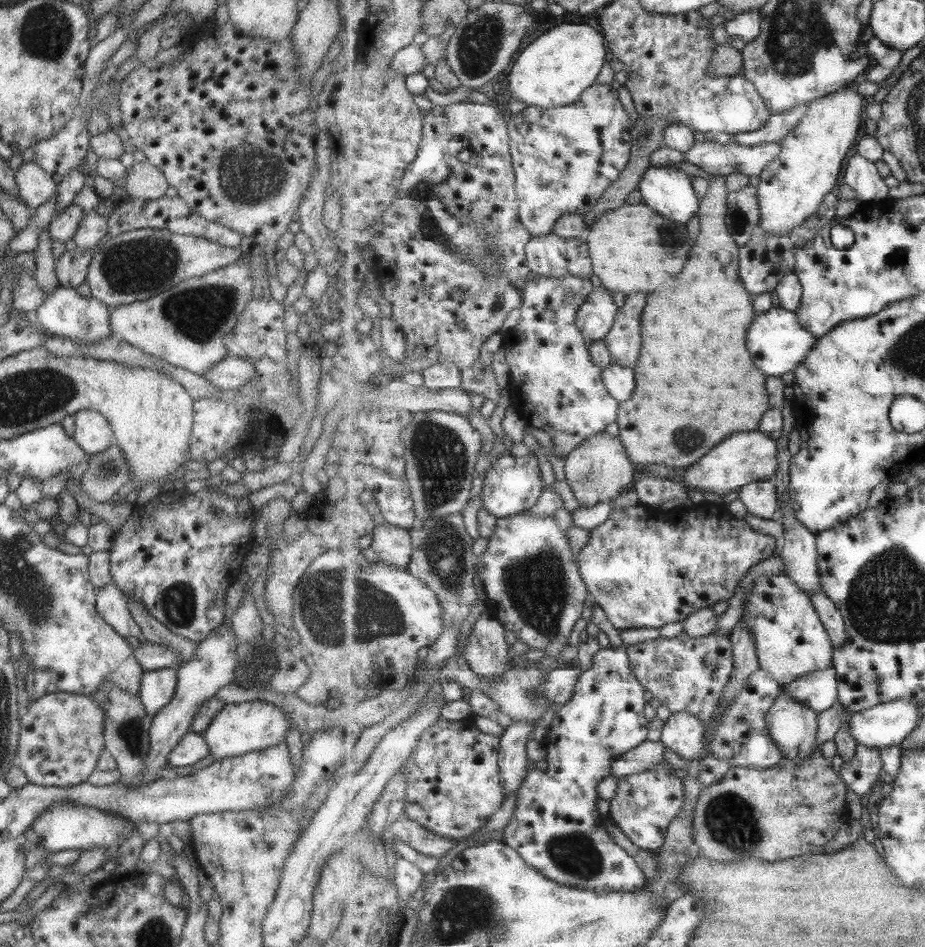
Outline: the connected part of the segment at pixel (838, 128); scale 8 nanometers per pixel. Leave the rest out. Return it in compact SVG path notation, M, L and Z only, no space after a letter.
M843 89L809 102L809 110L800 125L780 142L781 154L759 176L758 228L764 230L764 236L785 236L820 210L824 198L839 182L849 150L858 144L865 101L868 98L859 92Z

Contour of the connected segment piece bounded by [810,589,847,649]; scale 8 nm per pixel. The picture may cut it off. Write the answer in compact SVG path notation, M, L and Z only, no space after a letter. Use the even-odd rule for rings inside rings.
M821 589L810 594L810 597L820 619L824 622L834 648L842 647L847 640L847 627L845 627L844 616L840 608Z

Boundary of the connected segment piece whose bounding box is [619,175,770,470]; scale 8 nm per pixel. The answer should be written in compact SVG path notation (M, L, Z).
M714 175L710 179L707 196L700 201L700 229L697 240L693 242L693 250L689 254L689 260L685 262L685 268L675 276L675 282L671 286L671 281L665 284L665 288L659 288L655 292L648 293L647 307L642 316L642 347L641 354L637 364L634 366L636 376L636 389L634 395L625 404L621 404L619 410L619 424L621 424L621 438L625 448L629 448L629 458L632 462L645 464L665 464L673 469L686 468L695 464L700 458L708 455L712 448L715 448L720 442L728 439L732 434L738 432L753 432L760 427L764 414L770 409L770 400L768 388L765 388L767 375L753 364L753 358L747 350L747 330L751 322L757 316L754 308L754 299L752 294L745 288L744 281L740 277L740 245L736 243L733 235L729 232L726 216L729 213L728 196L730 193L728 180L725 175Z

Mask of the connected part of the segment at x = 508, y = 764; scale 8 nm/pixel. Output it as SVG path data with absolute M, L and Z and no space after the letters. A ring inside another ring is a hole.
M513 721L505 729L500 742L500 769L503 781L504 796L511 796L522 788L527 780L529 770L527 764L527 742L529 734L533 733L535 721L532 724L523 721Z

